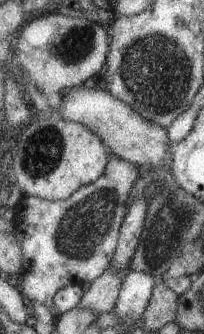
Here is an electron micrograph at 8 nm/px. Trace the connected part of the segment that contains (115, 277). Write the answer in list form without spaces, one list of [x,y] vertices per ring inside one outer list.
[[[111,267],[107,268],[93,283],[90,282],[88,291],[83,292],[79,307],[91,309],[93,313],[113,312],[113,306],[117,299],[123,277],[130,269],[123,269],[121,273],[115,273]]]

